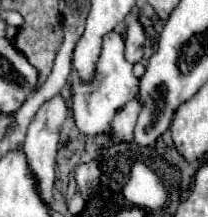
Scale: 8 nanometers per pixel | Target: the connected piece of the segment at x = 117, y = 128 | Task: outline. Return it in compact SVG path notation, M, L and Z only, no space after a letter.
M139 98L127 102L117 112L117 116L113 118L113 124L111 124L113 132L111 132L111 136L117 138L117 140L121 140L121 142L129 142L133 138L133 126L135 126L135 120L137 120L141 108L143 108L143 102Z

